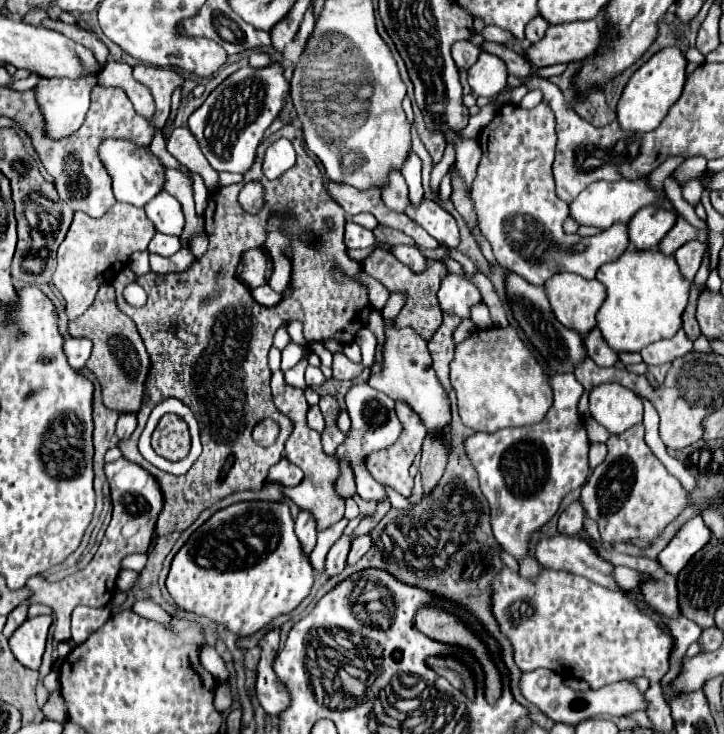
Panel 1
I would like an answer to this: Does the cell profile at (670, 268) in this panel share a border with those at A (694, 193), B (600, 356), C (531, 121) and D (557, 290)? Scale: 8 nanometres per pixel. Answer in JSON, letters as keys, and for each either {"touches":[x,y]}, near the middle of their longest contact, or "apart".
{"A":"apart","B":{"touches":[605,341]},"C":{"touches":[609,261]},"D":{"touches":[603,301]}}

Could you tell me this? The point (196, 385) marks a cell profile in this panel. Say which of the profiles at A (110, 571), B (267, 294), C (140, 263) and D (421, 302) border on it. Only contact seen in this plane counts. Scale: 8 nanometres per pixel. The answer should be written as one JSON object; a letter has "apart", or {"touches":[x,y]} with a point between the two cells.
{"A":{"touches":[156,483]},"B":{"touches":[261,303]},"C":{"touches":[138,274]},"D":{"touches":[355,260]}}

